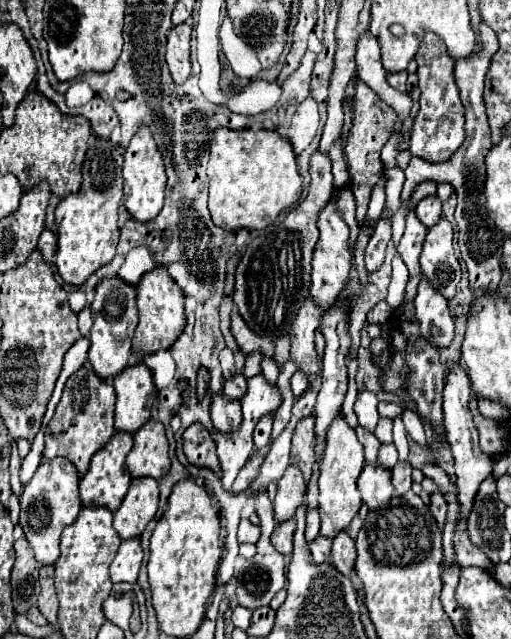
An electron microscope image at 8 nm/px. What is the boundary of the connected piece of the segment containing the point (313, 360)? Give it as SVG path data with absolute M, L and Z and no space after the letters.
M306 296L290 328L292 334L290 356L298 364L298 370L302 370L304 374L316 374L320 368L320 358L314 350L314 334L320 328L320 318L322 318L320 304L316 304L312 296Z

